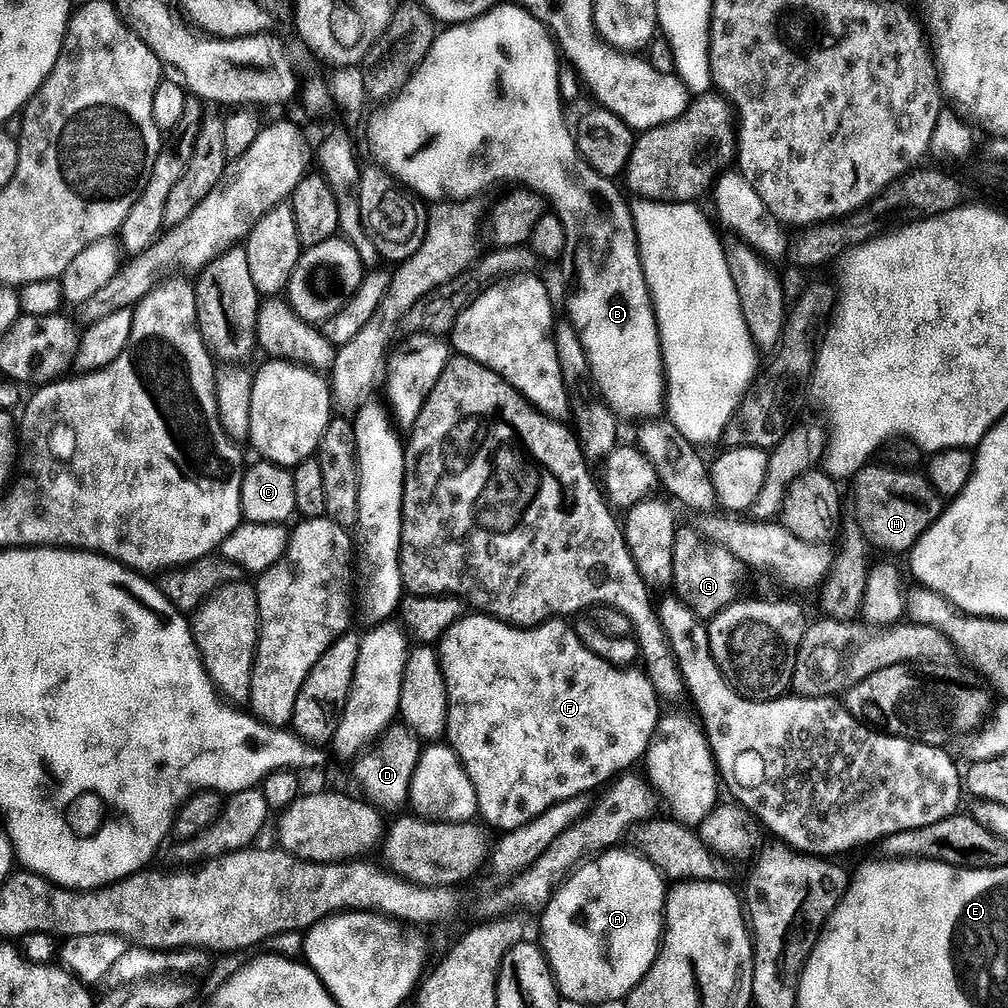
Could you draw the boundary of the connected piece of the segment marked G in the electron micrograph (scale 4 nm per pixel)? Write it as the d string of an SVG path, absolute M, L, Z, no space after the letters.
M681 527L674 538L674 578L672 588L680 601L695 616L705 622L711 622L719 612L741 599L740 591L750 575L749 569L730 550L710 542L695 527Z

